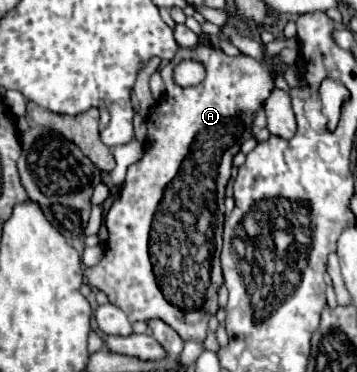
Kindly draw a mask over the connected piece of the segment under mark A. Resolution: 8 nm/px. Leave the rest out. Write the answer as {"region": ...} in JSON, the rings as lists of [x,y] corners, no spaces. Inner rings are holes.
{"region":[[[202,41],[194,49],[178,47],[178,53],[174,55],[172,61],[168,61],[160,69],[160,75],[166,85],[166,93],[164,93],[166,97],[162,97],[146,115],[148,135],[146,135],[144,155],[140,157],[140,161],[128,167],[126,181],[118,193],[118,199],[104,215],[104,225],[108,229],[106,253],[98,265],[86,269],[86,277],[88,277],[88,283],[104,291],[110,303],[120,307],[130,321],[162,319],[182,337],[182,341],[202,343],[206,339],[208,319],[218,311],[218,291],[224,283],[222,267],[220,267],[220,251],[222,251],[222,225],[224,225],[224,213],[226,213],[224,191],[230,181],[232,157],[240,151],[242,141],[252,137],[252,121],[256,117],[256,111],[264,105],[268,95],[272,93],[274,79],[260,61],[244,53],[230,57],[222,49],[214,49],[212,45],[206,45]],[[180,59],[198,59],[206,65],[206,77],[200,85],[184,89],[172,81],[172,67]]]}

